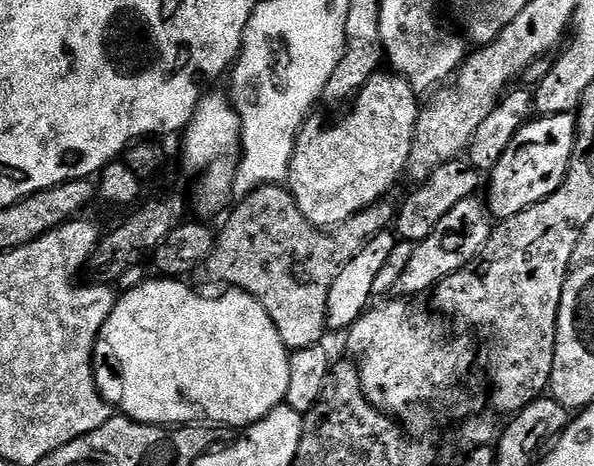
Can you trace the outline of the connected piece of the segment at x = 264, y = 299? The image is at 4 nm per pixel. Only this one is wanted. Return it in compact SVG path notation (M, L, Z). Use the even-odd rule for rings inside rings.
M270 183L264 187L258 187L253 193L249 193L244 199L238 200L230 208L231 216L223 223L223 228L218 228L215 237L215 248L211 251L211 256L207 258L205 264L205 271L211 275L216 275L221 282L227 283L228 288L236 291L244 291L254 297L258 303L265 309L265 313L269 313L269 317L273 317L273 325L277 325L277 333L281 333L281 341L291 351L297 349L305 349L306 347L318 347L324 342L323 334L328 334L329 328L327 325L327 302L329 301L329 285L333 285L333 281L337 281L337 273L341 273L341 269L353 257L357 257L357 253L361 253L361 249L366 243L375 236L377 231L386 231L394 224L397 214L396 204L388 201L380 201L372 205L372 207L365 208L364 211L359 211L353 218L345 220L344 223L339 224L334 229L324 229L322 227L315 227L308 221L301 213L301 209L297 209L297 201L291 196L290 190L286 186L278 183Z

